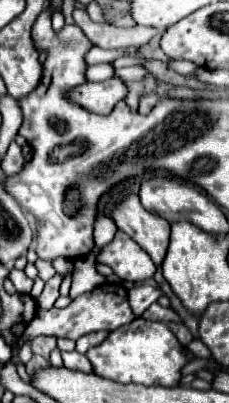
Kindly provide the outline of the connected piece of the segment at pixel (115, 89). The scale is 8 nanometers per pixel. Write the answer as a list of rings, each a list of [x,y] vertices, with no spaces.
[[[110,78],[104,82],[86,82],[84,86],[74,88],[70,98],[96,114],[108,114],[118,100],[126,98],[126,94],[128,86],[120,78]]]

